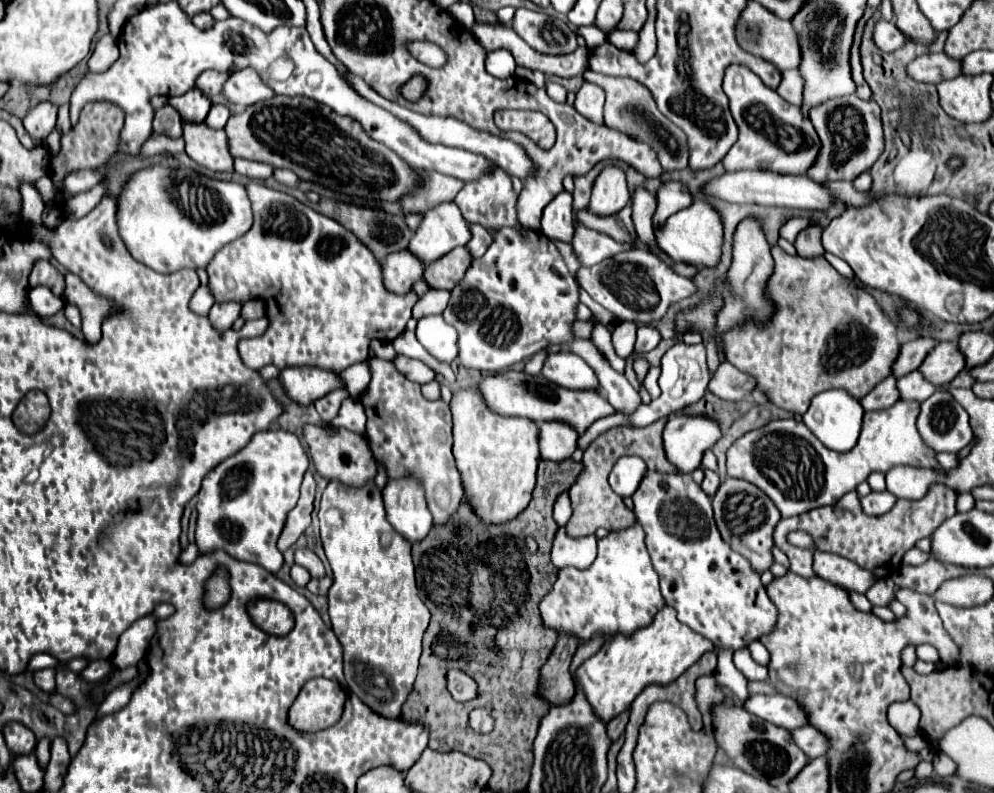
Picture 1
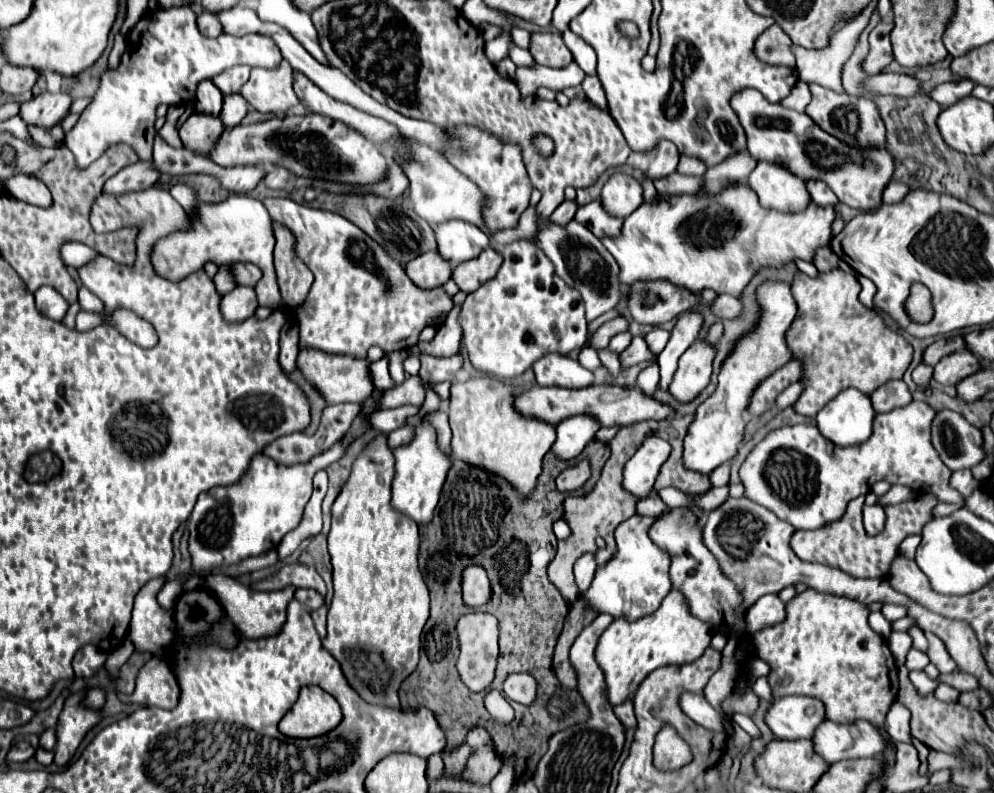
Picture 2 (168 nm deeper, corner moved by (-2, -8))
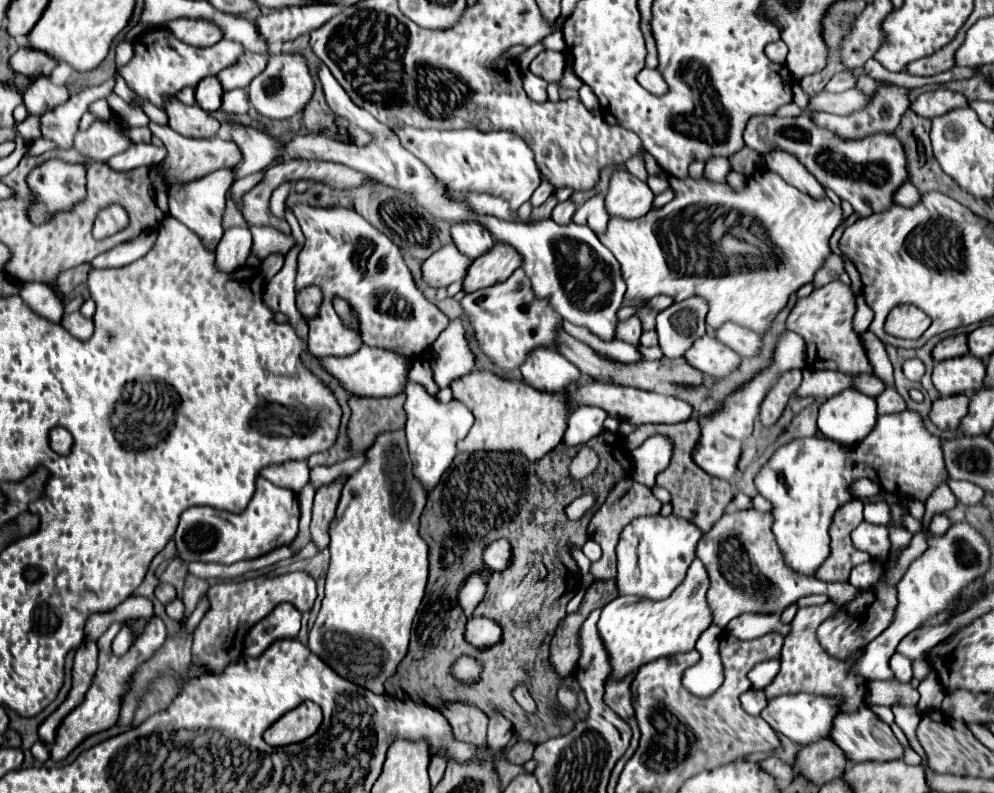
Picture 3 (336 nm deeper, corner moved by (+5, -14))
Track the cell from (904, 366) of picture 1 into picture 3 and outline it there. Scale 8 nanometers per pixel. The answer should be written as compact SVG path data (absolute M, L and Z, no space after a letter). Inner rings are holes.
M952 335L942 339L934 349L932 349L932 359L934 361L944 361L944 359L952 359L952 357L960 357L968 353L966 347L966 335Z

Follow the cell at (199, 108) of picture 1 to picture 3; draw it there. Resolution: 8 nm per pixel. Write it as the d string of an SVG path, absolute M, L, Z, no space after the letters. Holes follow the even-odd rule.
M206 77L196 85L196 103L206 113L214 113L220 109L220 97L222 97L222 87L216 77Z

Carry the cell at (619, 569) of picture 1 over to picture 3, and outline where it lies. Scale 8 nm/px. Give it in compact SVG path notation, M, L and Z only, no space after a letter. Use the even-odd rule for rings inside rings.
M650 515L650 517L632 519L632 523L628 523L620 533L618 547L616 547L618 595L646 597L650 601L666 599L684 581L686 571L696 557L694 551L700 537L702 533L698 531L698 527L674 515L668 517Z

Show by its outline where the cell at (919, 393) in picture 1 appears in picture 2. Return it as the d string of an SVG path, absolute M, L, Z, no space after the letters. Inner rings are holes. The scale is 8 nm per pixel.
M921 363L921 365L917 365L917 367L913 369L913 381L915 381L917 385L921 385L921 387L927 387L929 381L931 381L931 373L933 373L933 367Z

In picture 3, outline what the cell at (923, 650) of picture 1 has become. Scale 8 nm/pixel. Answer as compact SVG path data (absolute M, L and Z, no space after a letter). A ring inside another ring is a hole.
M900 653L892 655L890 667L892 667L892 671L896 673L896 679L898 679L898 681L910 683L910 679L912 679L912 661L910 661L908 657L904 657L904 655L900 655Z

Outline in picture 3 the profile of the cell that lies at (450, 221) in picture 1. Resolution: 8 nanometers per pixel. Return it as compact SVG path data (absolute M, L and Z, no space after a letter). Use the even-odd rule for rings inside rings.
M456 223L452 225L450 235L452 235L456 249L462 255L466 255L470 261L484 255L494 245L492 235L478 223Z

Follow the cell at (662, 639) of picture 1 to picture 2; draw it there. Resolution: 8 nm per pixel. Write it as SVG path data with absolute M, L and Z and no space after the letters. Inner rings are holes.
M673 589L663 599L661 607L643 619L627 621L623 617L615 617L603 631L595 653L605 673L609 703L613 707L623 703L653 669L663 665L683 665L685 661L695 661L695 657L701 657L703 649L707 649L711 643L711 633L711 623L691 615L687 599L679 589Z

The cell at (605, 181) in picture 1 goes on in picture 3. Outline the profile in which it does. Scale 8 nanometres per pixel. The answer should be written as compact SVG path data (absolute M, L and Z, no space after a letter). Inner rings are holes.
M616 171L610 179L610 189L606 195L606 211L610 217L636 219L650 211L654 193L646 183L628 171Z

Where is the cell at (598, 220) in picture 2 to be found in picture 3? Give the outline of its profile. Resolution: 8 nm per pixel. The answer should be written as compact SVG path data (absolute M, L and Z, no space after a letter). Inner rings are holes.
M596 195L596 197L588 199L582 207L576 209L576 213L572 217L574 223L590 227L596 235L602 235L606 231L608 219L610 217L608 217L608 213L604 209L604 197L602 195Z

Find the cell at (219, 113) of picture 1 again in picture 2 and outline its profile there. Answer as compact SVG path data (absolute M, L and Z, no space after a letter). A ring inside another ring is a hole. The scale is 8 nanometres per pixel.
M239 93L227 95L223 101L223 111L221 111L221 119L225 127L239 125L245 115L247 115L247 101Z

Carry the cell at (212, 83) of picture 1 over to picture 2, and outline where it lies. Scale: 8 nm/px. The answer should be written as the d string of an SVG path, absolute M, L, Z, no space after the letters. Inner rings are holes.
M243 65L243 67L231 67L231 69L225 69L223 73L219 73L219 75L213 79L213 83L221 89L223 95L239 93L241 87L247 83L249 73L251 73L251 67L249 67L249 65Z

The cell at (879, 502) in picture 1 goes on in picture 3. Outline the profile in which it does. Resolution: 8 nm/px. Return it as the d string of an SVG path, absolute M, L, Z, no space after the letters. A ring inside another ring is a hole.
M862 521L852 531L854 547L860 547L860 551L866 551L872 555L874 561L884 561L888 557L890 541L888 541L888 529L884 525L872 525Z

